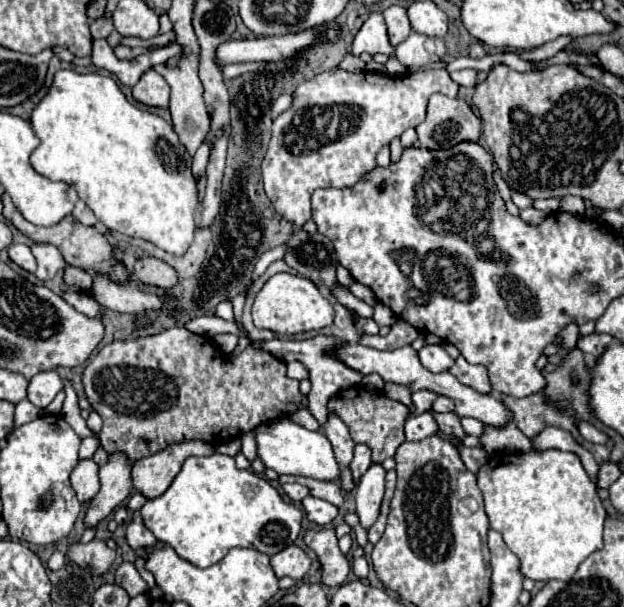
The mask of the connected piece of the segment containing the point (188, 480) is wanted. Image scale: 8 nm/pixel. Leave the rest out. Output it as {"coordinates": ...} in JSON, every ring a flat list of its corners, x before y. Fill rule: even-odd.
{"coordinates":[[217,452,201,458,187,458,181,472,167,488,167,492,155,500,145,502,145,506,141,508,141,516,143,516,143,524,153,532,157,540,165,542,183,560,199,568,217,564,235,546,255,548,267,556,273,556,295,542,303,518,301,510,297,510,293,504,287,504,265,478,249,470,239,470,235,466,235,458]]}

